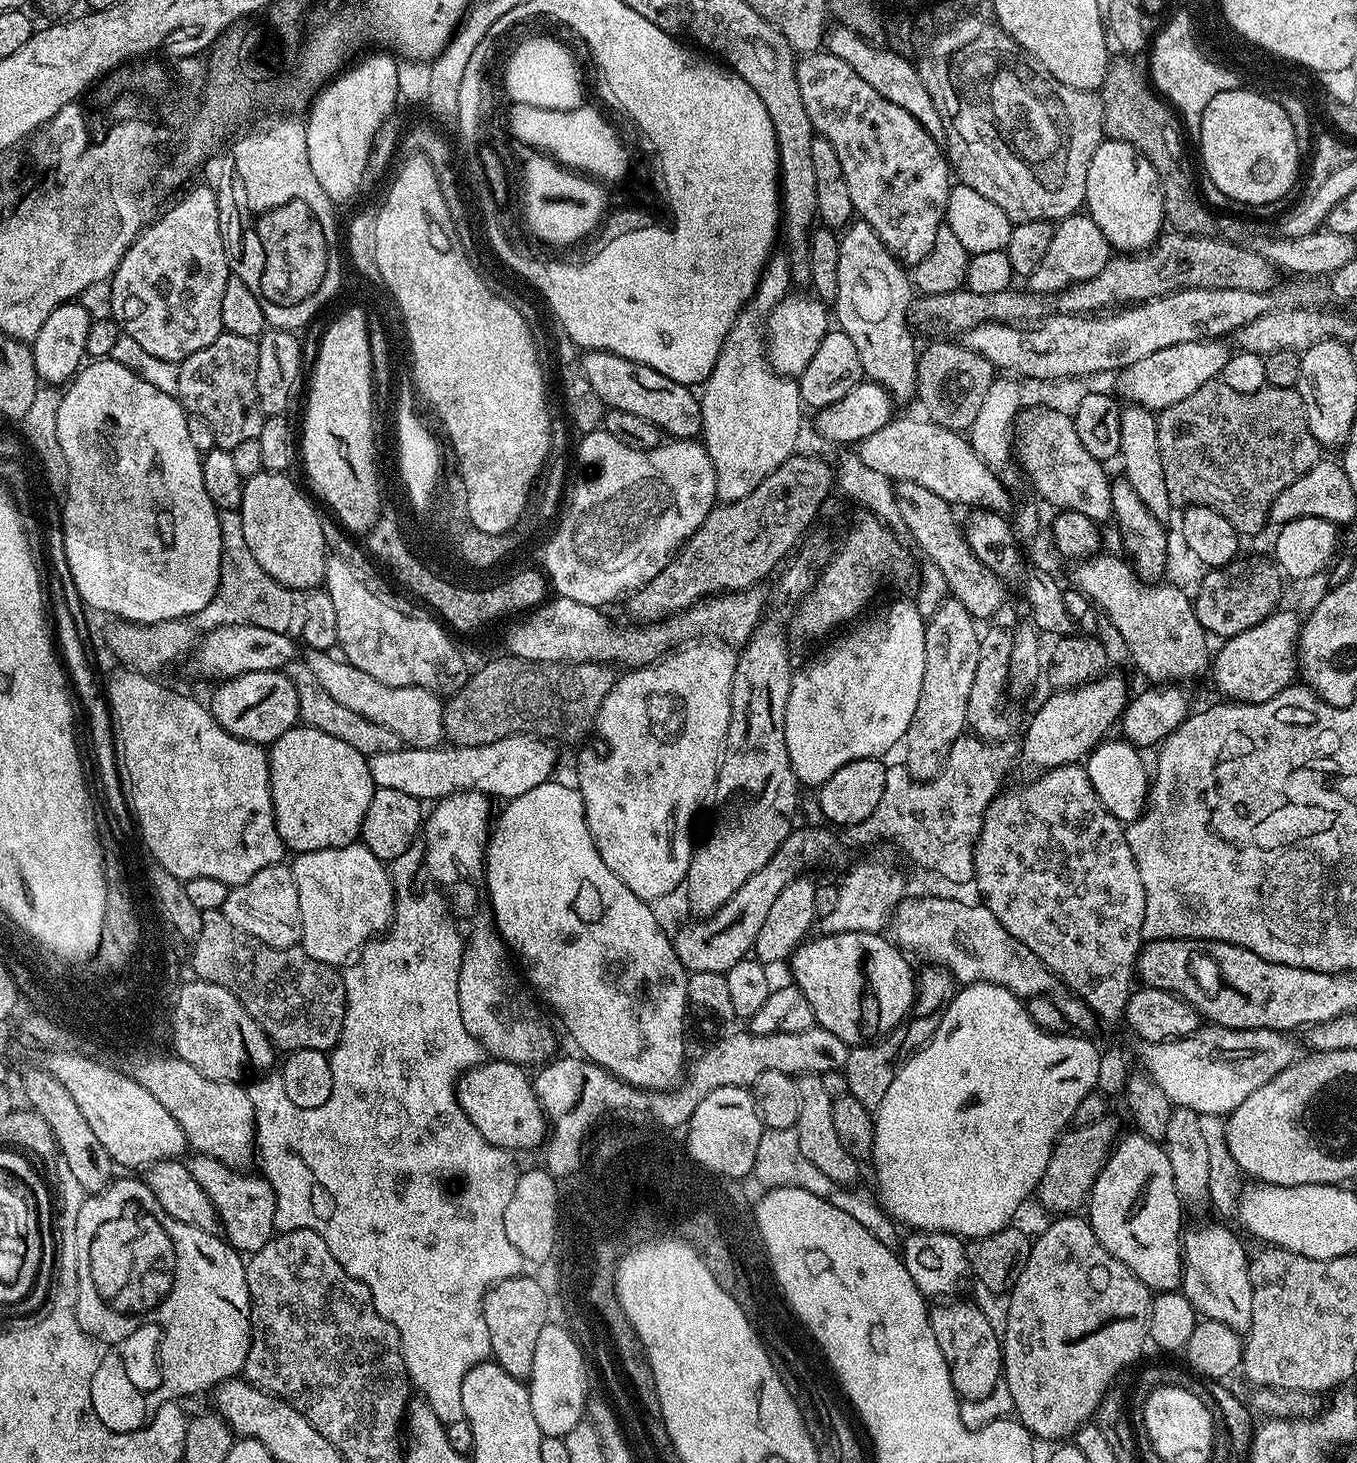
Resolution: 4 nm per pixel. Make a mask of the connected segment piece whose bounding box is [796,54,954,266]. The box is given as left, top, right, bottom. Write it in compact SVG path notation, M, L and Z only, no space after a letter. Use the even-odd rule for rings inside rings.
M827 54L801 55L796 62L796 77L798 78L798 90L802 94L802 106L806 106L806 114L810 114L813 133L824 136L826 142L830 142L830 146L834 146L834 151L838 154L838 162L841 163L842 174L846 178L846 187L850 189L853 213L871 226L874 234L878 234L878 238L882 238L882 242L890 250L890 254L894 254L894 258L901 264L914 266L918 262L922 262L922 258L926 258L926 254L930 254L930 249L934 247L934 237L938 234L944 220L946 202L954 183L954 176L950 171L948 157L941 141L930 138L930 134L926 134L926 130L918 122L918 118L906 114L906 110L902 110L902 106L894 106L894 102L882 98L882 94L878 94L878 90L874 90L874 86L862 82L862 78L858 78L858 74L854 74L854 70L850 70L850 66L846 66L846 62L842 62L842 58L834 58Z

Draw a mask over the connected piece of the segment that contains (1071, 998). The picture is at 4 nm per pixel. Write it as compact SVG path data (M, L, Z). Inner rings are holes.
M944 896L905 898L892 913L891 928L891 935L901 949L925 956L929 965L945 968L961 985L997 984L1021 998L1051 996L1077 1033L1092 1034L1098 1027L1090 1009L1057 980L1030 946L1022 946L1022 942L1018 942L1018 938L1014 938L1014 934L1010 934L1010 930L1006 930L1006 926L1002 926L983 903L963 904Z

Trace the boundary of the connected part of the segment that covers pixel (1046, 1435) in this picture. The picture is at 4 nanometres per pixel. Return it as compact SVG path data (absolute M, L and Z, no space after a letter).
M1064 1214L1056 1220L1040 1237L1032 1240L1030 1258L1026 1258L1026 1270L1018 1274L1018 1282L1012 1288L1008 1300L1008 1313L1004 1316L1004 1328L1002 1324L1002 1347L1004 1349L1004 1370L1002 1373L1003 1387L1010 1390L1010 1398L1014 1409L1015 1419L1019 1420L1037 1441L1052 1440L1060 1442L1065 1438L1075 1437L1076 1431L1089 1423L1096 1415L1096 1407L1102 1402L1102 1398L1113 1387L1112 1379L1123 1370L1127 1364L1132 1364L1140 1356L1144 1344L1148 1340L1148 1307L1152 1305L1153 1293L1139 1280L1118 1258L1114 1258L1098 1242L1091 1224L1087 1219L1076 1214Z

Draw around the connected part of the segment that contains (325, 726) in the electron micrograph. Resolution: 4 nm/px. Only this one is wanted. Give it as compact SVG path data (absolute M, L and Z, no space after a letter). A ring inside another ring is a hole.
M303 659L290 661L282 671L290 678L290 682L294 682L294 690L298 690L300 720L307 727L317 728L326 734L334 734L334 738L342 738L342 742L354 746L354 750L363 752L367 757L374 754L392 753L402 746L398 736L392 730L386 729L386 726L378 726L378 722L370 722L362 718L362 714L354 714L354 710L346 710L346 706L334 702L334 698L326 694L325 688L318 683L318 678L314 678L310 666L306 666Z

